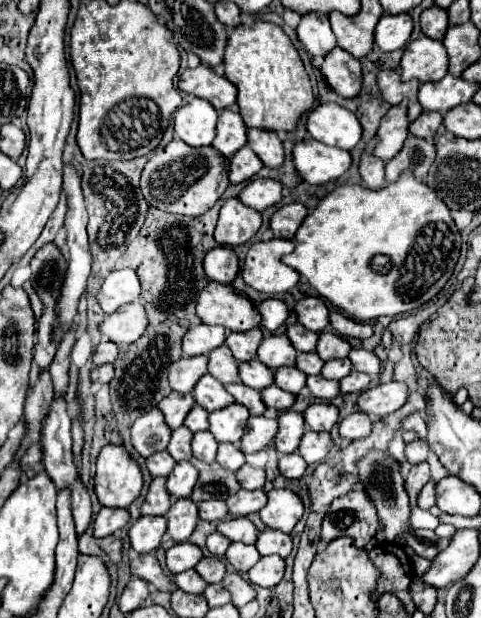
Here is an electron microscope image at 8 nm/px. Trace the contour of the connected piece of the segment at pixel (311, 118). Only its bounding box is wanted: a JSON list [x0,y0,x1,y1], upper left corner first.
[306,103,362,151]

